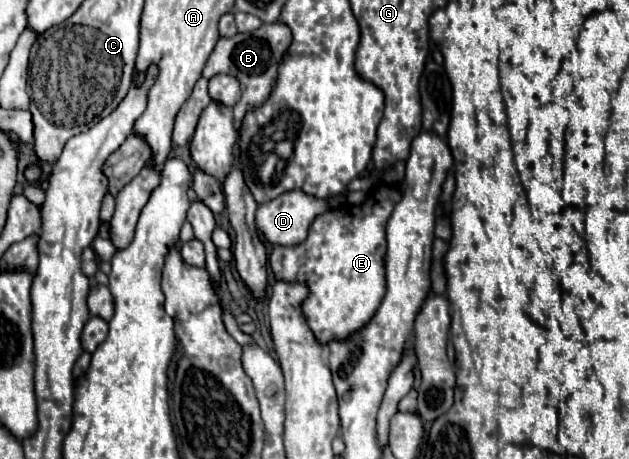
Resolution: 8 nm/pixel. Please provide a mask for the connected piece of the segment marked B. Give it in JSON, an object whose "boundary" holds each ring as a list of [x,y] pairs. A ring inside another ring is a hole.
{"boundary":[[[280,22],[262,24],[256,32],[220,38],[202,70],[202,76],[210,79],[215,72],[230,72],[240,80],[242,94],[246,94],[246,108],[258,108],[260,104],[264,104],[264,100],[272,94],[272,88],[276,86],[278,64],[284,58],[288,44],[292,44],[292,30],[288,28],[288,24]]]}

